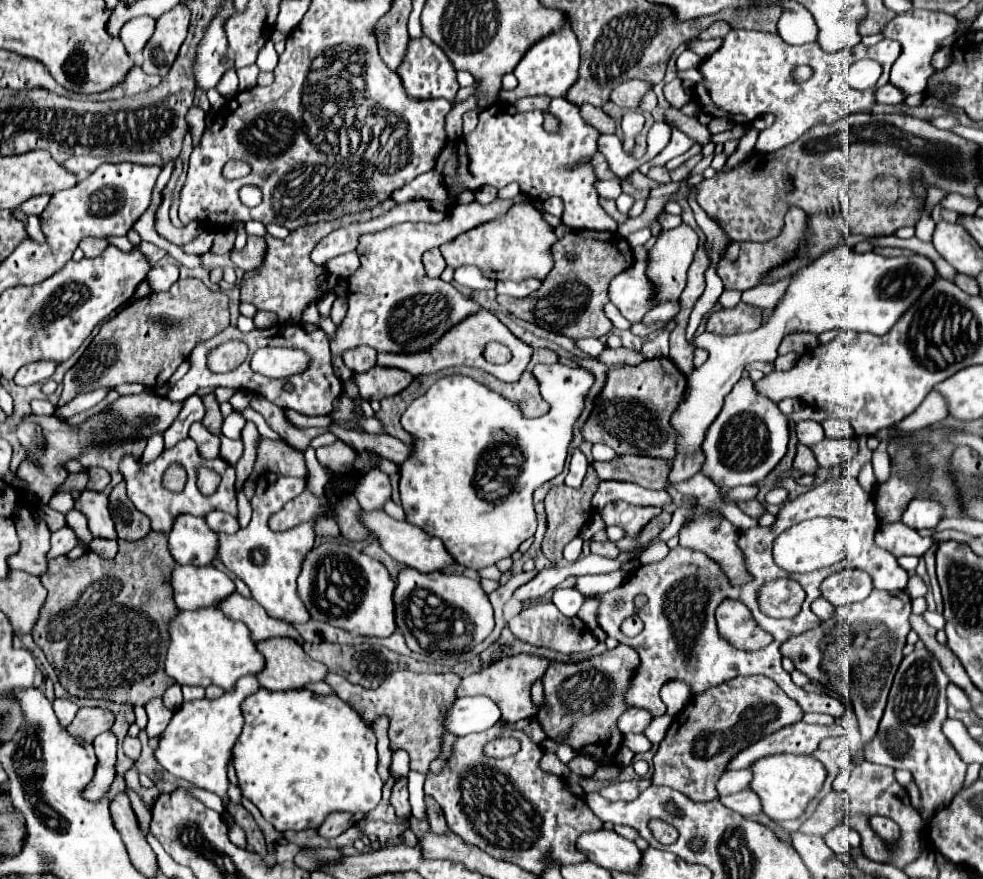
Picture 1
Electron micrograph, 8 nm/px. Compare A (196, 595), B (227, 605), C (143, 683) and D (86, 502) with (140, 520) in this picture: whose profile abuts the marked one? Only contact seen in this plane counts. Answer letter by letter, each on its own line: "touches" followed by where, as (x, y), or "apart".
A: apart
B: apart
C: touches (136, 540)
D: touches (112, 517)

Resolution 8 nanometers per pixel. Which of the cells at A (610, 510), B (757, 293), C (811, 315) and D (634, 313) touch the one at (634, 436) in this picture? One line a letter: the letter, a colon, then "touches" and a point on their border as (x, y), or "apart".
A: apart
B: apart
C: touches (673, 413)
D: apart

